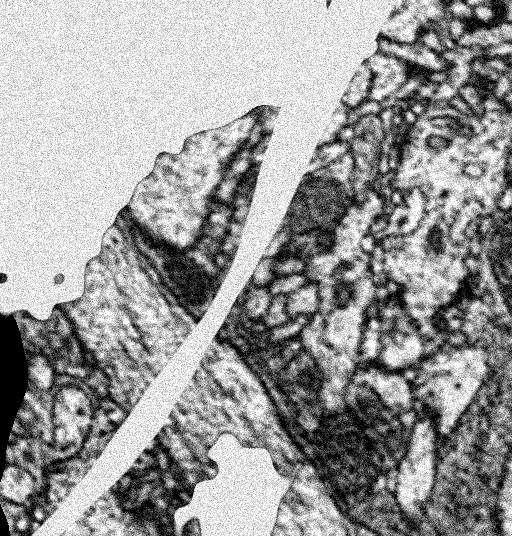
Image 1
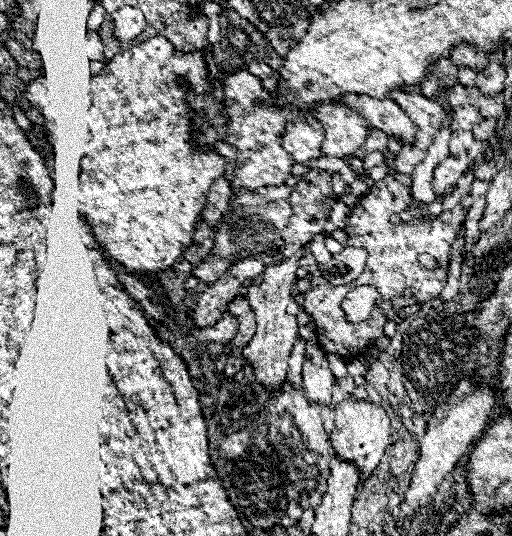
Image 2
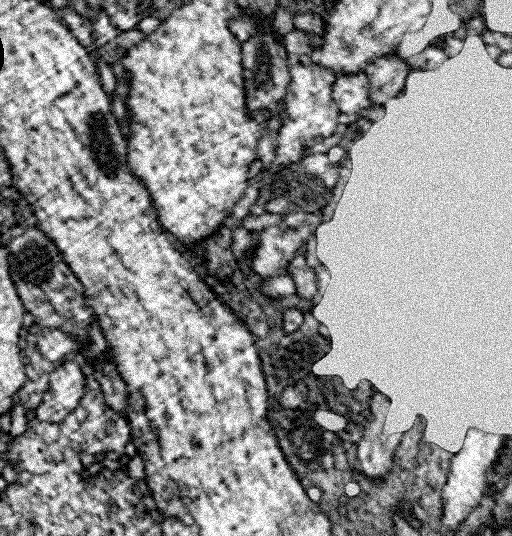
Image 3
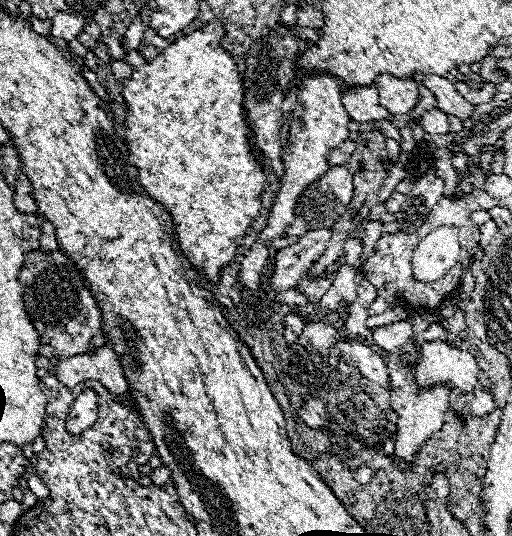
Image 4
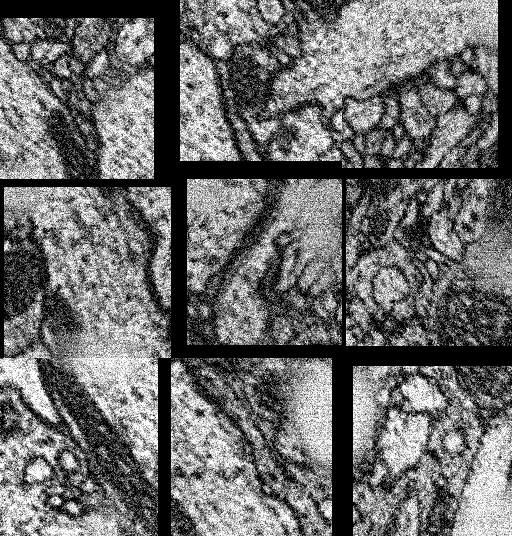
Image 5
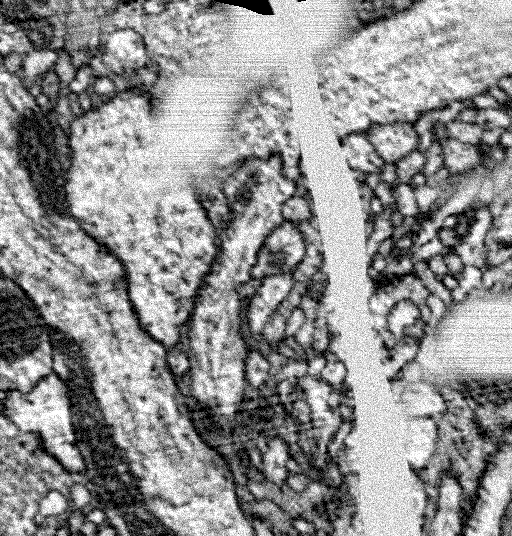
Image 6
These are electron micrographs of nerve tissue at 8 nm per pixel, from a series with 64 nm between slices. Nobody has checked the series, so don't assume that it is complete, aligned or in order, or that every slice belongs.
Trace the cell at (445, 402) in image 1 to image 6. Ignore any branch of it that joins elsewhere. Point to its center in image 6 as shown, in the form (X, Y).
(422, 399)

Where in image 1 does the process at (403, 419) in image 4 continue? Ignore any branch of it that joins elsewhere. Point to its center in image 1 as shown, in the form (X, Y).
(415, 483)

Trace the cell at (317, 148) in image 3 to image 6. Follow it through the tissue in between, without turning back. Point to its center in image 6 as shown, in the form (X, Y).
(297, 210)

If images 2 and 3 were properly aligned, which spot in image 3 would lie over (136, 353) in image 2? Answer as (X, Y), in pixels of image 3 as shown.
(196, 313)

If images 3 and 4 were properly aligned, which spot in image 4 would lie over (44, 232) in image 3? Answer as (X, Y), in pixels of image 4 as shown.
(67, 260)

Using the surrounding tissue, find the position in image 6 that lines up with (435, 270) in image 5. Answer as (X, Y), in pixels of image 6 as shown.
(459, 293)

